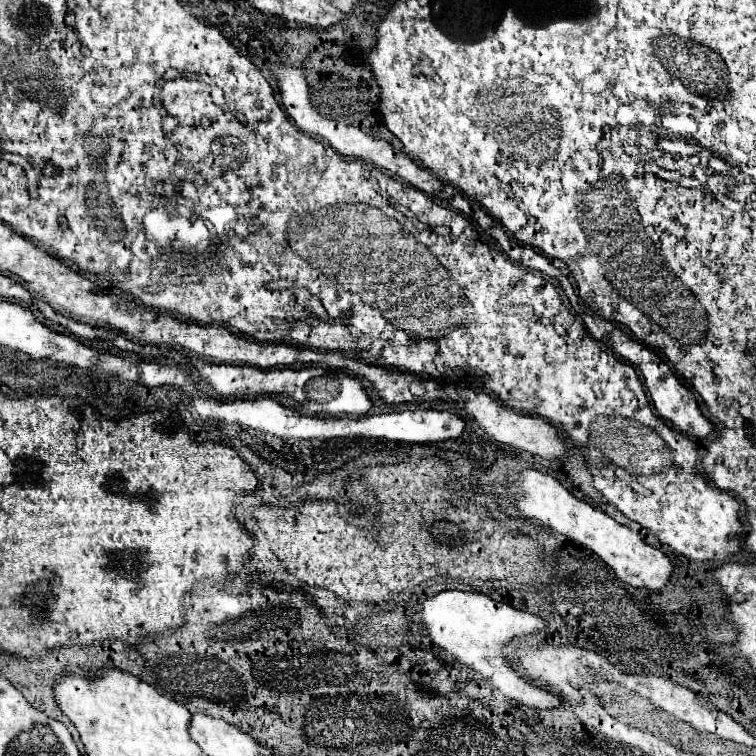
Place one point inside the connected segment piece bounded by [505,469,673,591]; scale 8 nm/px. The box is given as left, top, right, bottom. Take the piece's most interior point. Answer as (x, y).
(636, 563)

